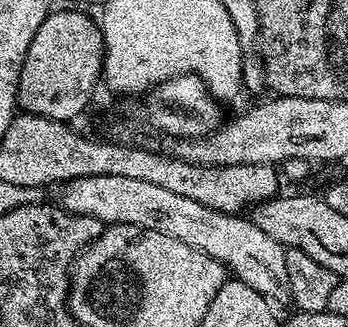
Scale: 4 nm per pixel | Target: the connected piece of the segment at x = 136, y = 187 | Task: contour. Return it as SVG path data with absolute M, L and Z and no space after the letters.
M93 175L89 178L74 178L62 186L62 208L77 215L93 215L93 219L109 225L136 225L145 227L149 231L161 231L161 235L169 235L173 239L181 239L181 243L189 243L197 251L217 259L224 265L228 274L233 275L234 280L244 281L253 291L257 291L263 297L276 299L288 296L287 284L289 275L285 275L285 246L277 243L270 235L265 235L261 227L257 227L246 216L233 213L222 213L207 207L196 200L185 199L168 188L157 187L156 184L145 183L144 180L129 179L120 175Z

